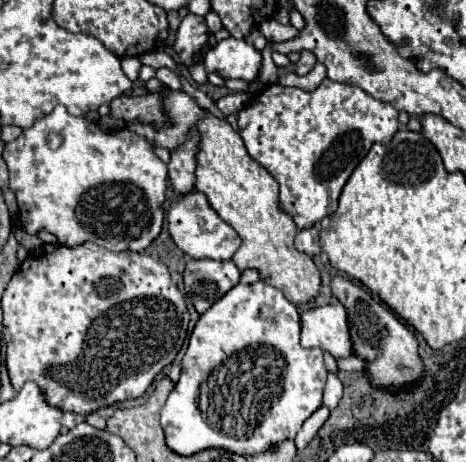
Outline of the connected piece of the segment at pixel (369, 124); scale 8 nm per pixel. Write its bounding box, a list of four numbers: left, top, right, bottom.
[238,78,398,230]

